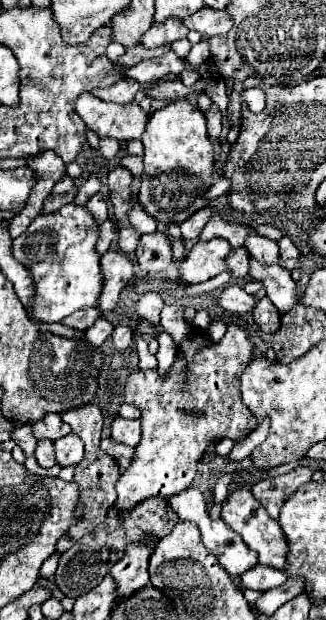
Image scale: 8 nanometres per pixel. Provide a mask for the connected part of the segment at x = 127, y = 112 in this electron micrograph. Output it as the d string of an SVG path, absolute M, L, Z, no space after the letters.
M81 93L75 99L75 113L85 121L85 125L97 135L115 137L119 141L141 139L145 131L145 113L133 101L123 107L115 107L115 103L103 103L95 99L91 93Z

